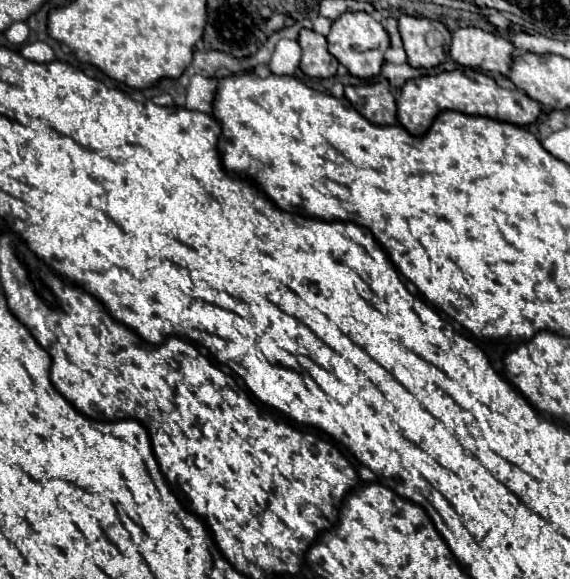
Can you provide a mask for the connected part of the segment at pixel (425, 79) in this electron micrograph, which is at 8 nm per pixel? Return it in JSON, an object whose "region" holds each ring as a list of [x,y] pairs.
{"region":[[[455,69],[443,71],[439,75],[423,75],[417,79],[409,79],[401,87],[401,95],[397,99],[397,119],[411,135],[423,135],[431,127],[435,115],[445,109],[467,111],[467,115],[489,117],[517,127],[527,127],[535,123],[541,113],[539,103],[529,99],[523,91],[503,89],[489,75],[475,69]]]}

